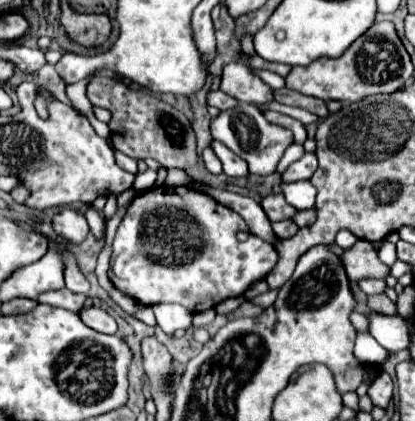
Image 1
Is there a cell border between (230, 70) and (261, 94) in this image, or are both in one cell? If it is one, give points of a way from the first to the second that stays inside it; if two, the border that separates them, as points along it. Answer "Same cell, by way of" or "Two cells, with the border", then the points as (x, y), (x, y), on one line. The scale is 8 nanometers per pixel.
Same cell, by way of (256, 94)

